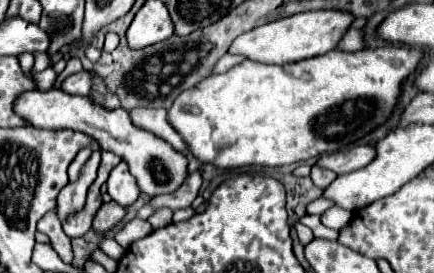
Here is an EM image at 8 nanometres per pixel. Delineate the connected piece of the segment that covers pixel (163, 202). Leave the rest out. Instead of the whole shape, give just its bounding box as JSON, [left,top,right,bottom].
[137,171,201,219]

